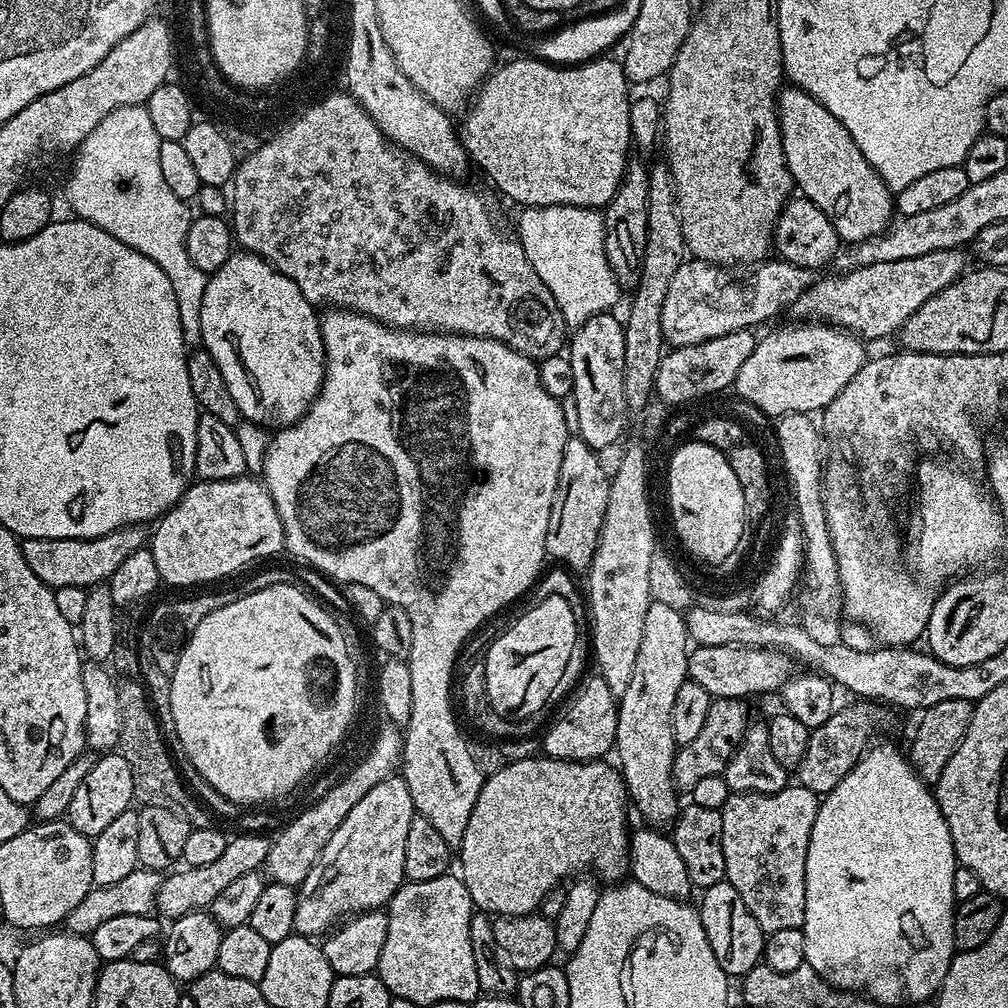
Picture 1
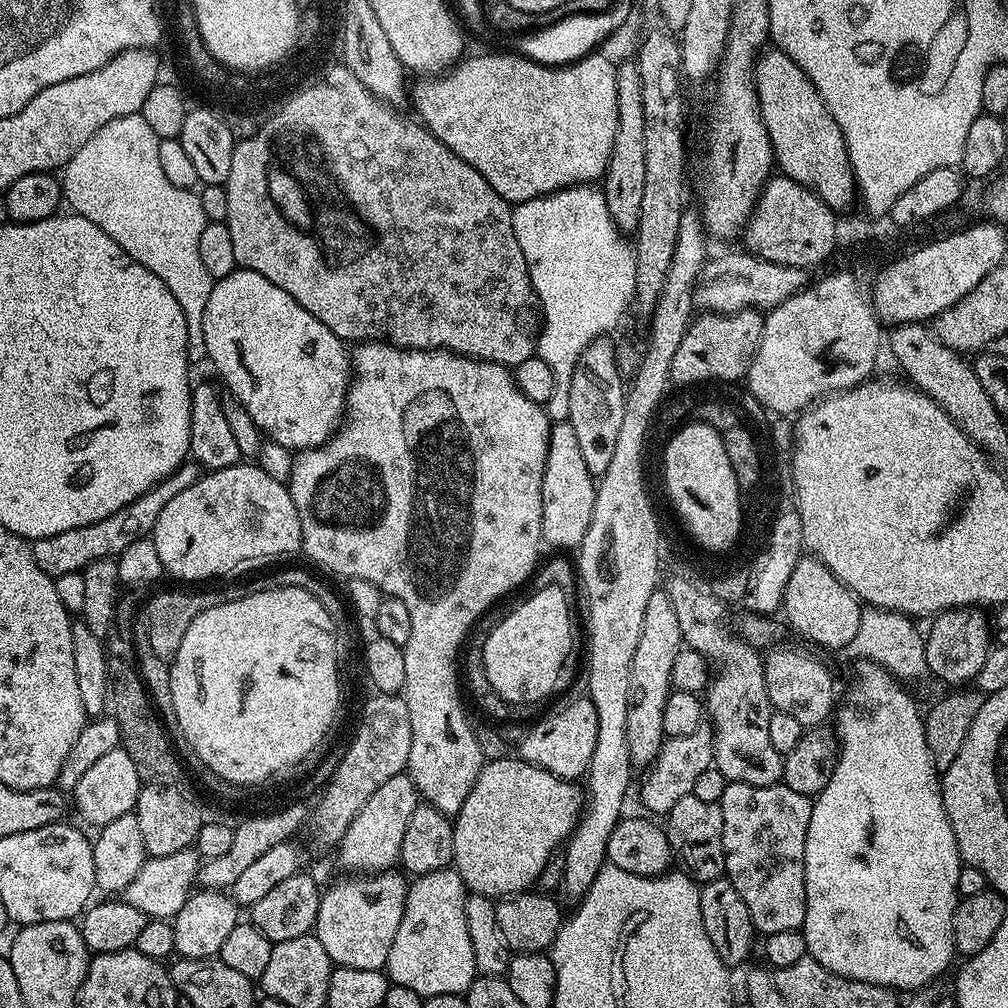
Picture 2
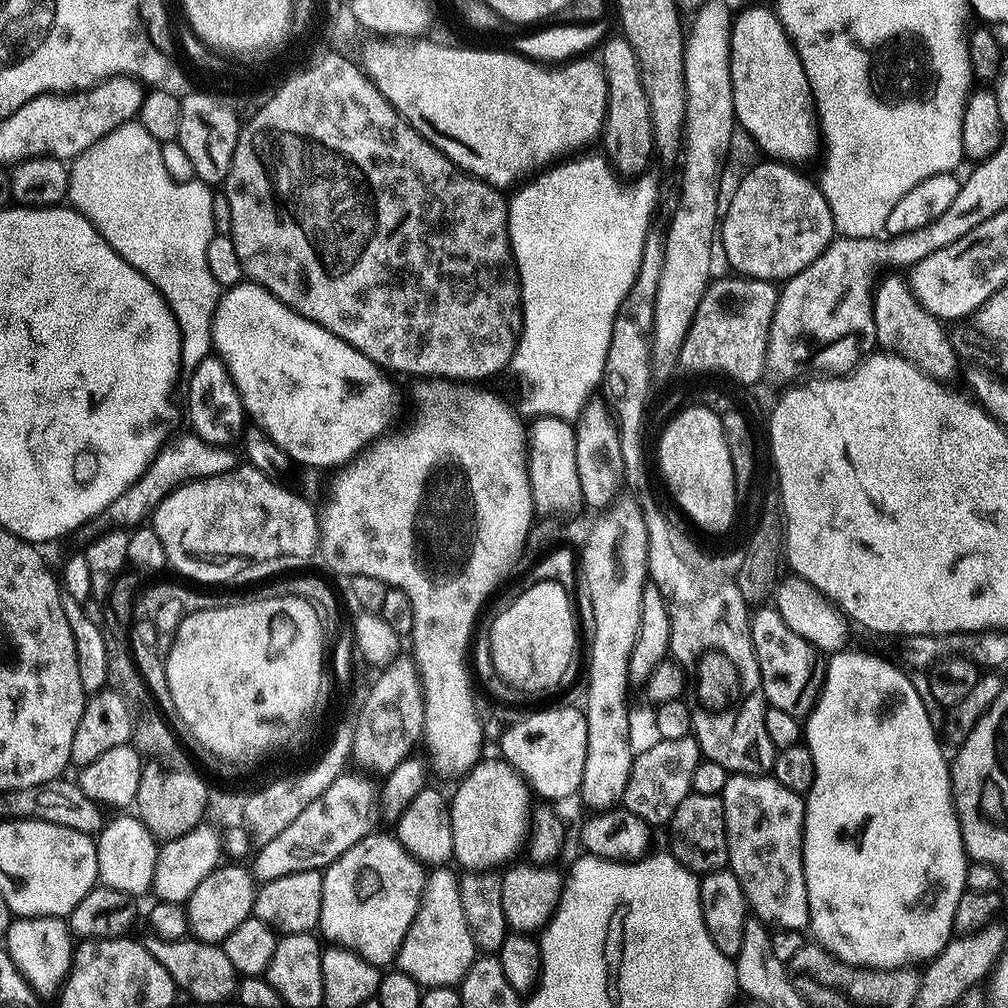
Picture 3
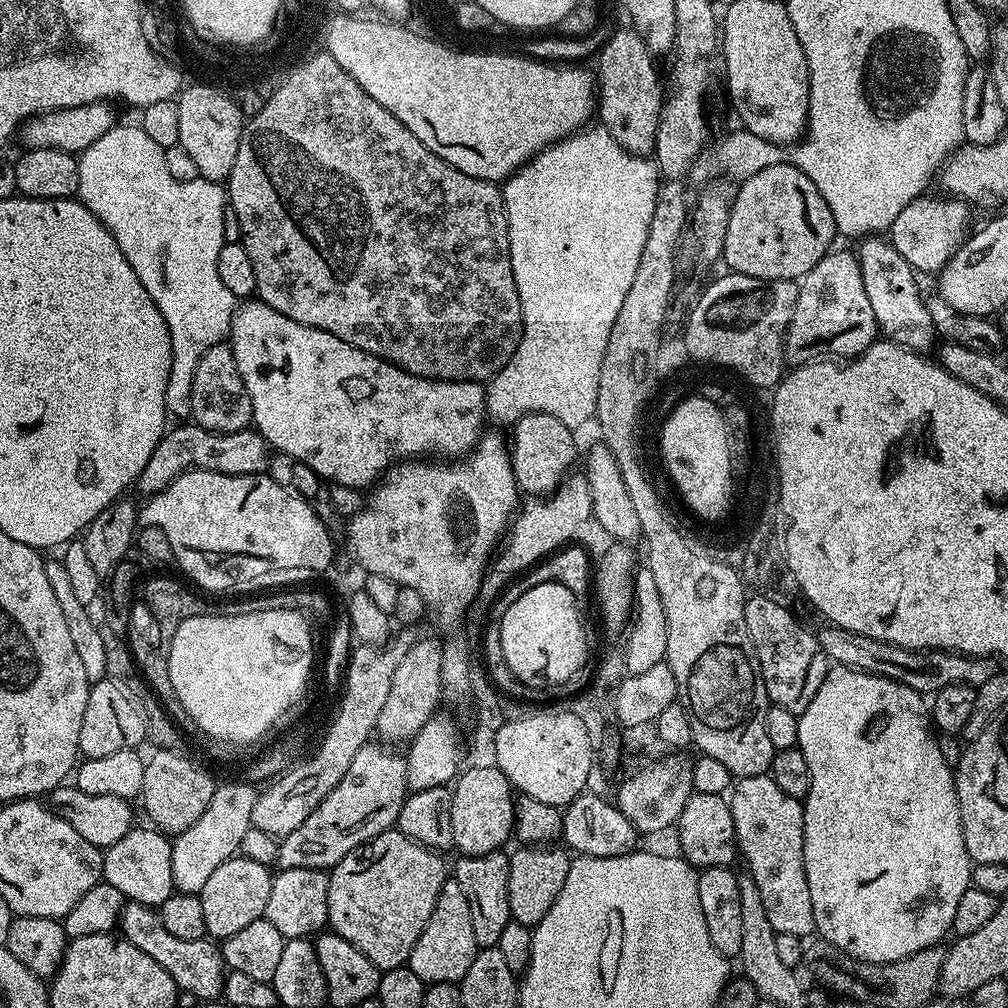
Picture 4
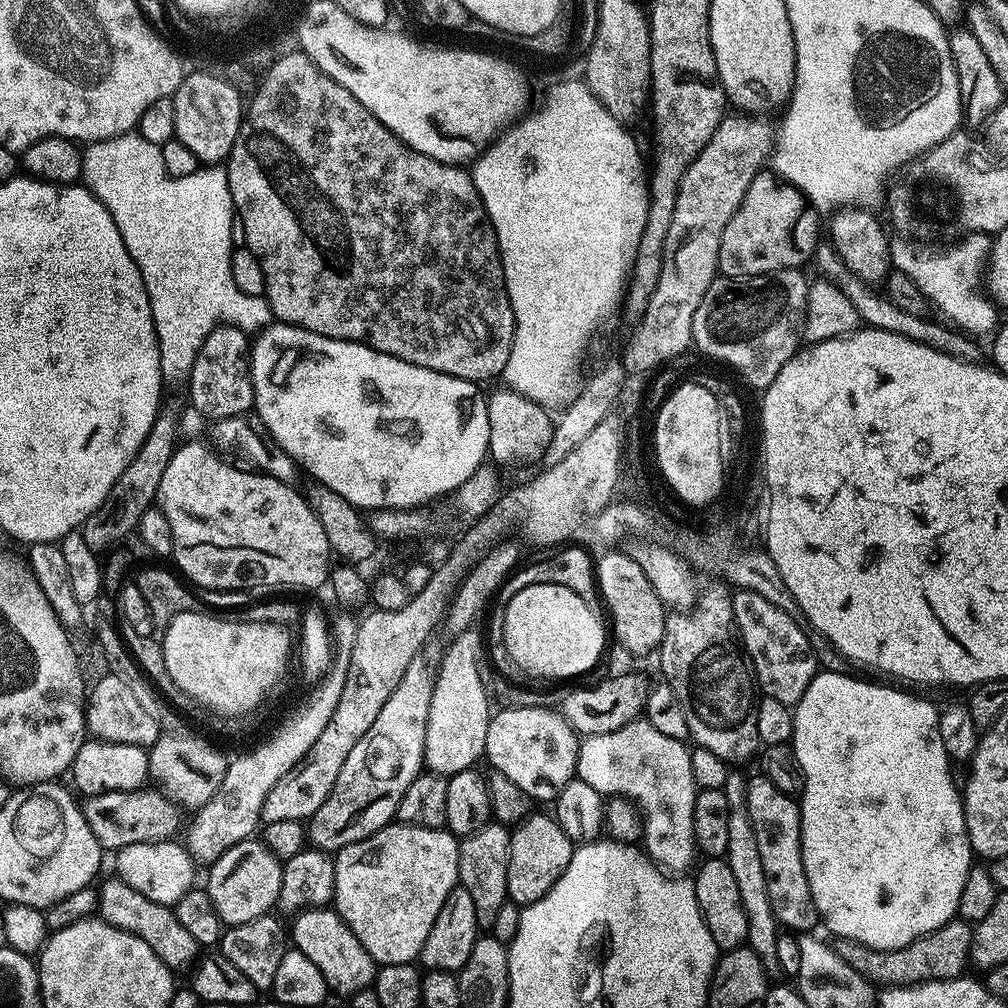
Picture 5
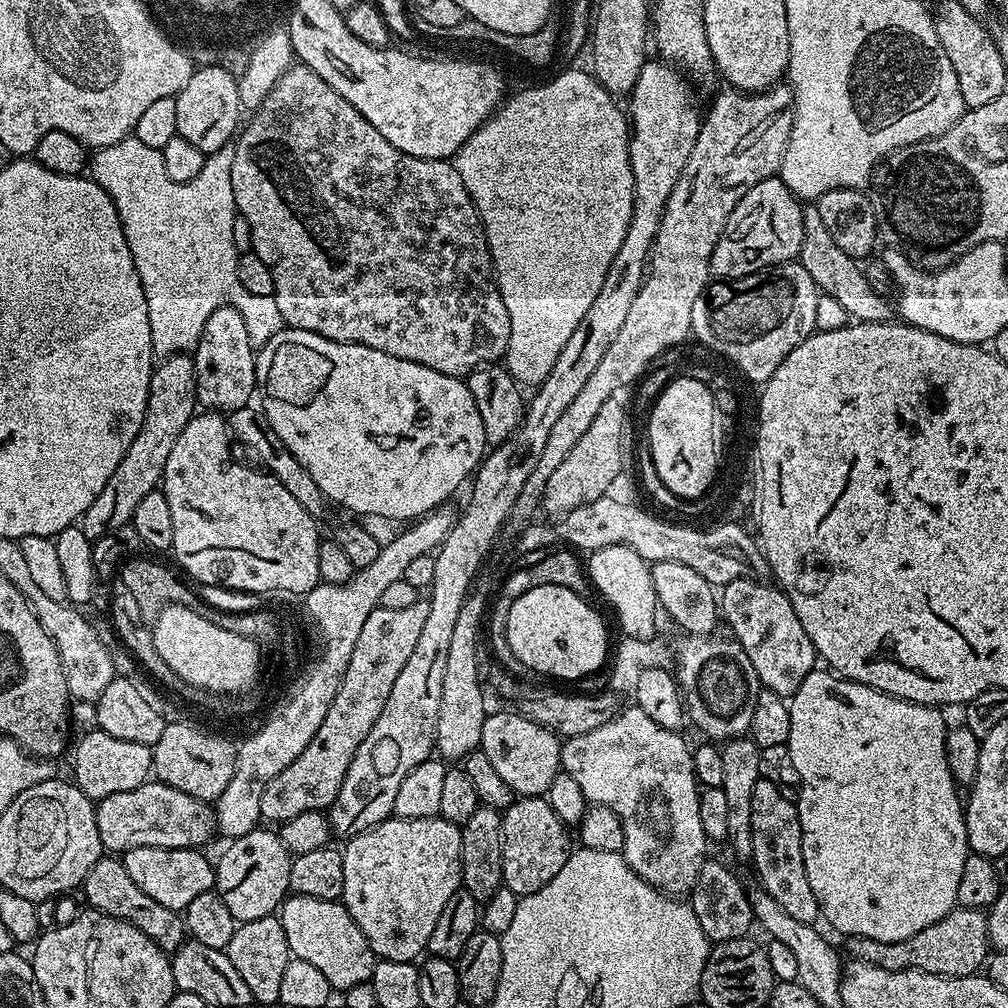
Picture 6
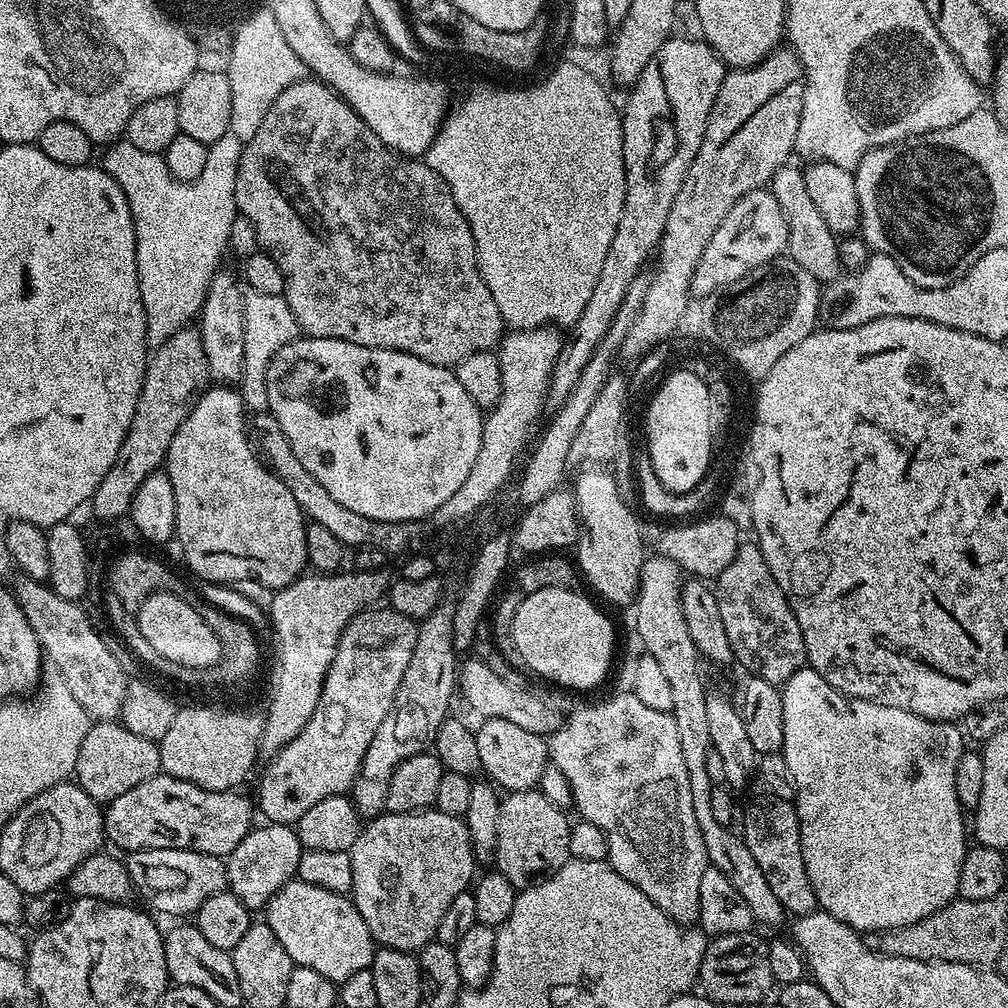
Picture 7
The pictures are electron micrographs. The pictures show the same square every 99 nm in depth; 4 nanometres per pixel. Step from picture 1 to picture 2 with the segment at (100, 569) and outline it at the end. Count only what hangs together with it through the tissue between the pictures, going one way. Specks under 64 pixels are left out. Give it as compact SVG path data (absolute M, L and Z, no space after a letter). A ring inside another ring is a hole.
M185 462L174 474L170 474L162 482L158 482L146 494L142 494L130 506L110 514L110 518L102 518L102 522L94 522L90 526L82 526L74 530L62 530L62 534L50 534L50 538L31 541L34 562L45 574L53 578L71 572L83 572L84 567L95 560L106 560L119 556L130 542L152 535L152 527L158 522L158 514L174 494L186 490L202 475L202 469L195 462Z

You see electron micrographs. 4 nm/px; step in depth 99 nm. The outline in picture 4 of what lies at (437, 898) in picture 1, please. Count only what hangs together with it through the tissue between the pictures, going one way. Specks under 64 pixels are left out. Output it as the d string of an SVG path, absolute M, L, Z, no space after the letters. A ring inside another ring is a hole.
M454 878L445 879L434 910L422 934L418 934L418 942L414 942L414 950L410 950L406 966L414 970L414 974L418 974L418 978L422 978L425 985L438 982L455 984L464 979L466 970L470 970L470 962L474 962L477 951L466 895Z

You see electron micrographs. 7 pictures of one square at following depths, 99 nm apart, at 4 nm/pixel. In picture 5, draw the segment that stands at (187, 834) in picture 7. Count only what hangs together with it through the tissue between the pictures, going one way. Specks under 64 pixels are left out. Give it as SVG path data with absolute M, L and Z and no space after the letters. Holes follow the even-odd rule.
M155 790L107 792L89 796L83 803L84 817L94 838L98 838L101 849L119 850L138 842L166 840L177 835L181 813Z

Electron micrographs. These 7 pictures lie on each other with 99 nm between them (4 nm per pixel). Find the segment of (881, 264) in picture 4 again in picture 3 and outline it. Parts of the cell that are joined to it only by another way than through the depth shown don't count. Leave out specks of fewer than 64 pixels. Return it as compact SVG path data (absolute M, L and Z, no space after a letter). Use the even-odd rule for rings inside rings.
M888 274L879 281L874 288L874 326L876 327L876 343L881 349L909 360L928 376L933 376L941 382L956 372L956 355L958 349L953 337L943 323L931 316L926 309L912 296L912 289L908 287L907 279L900 274Z

